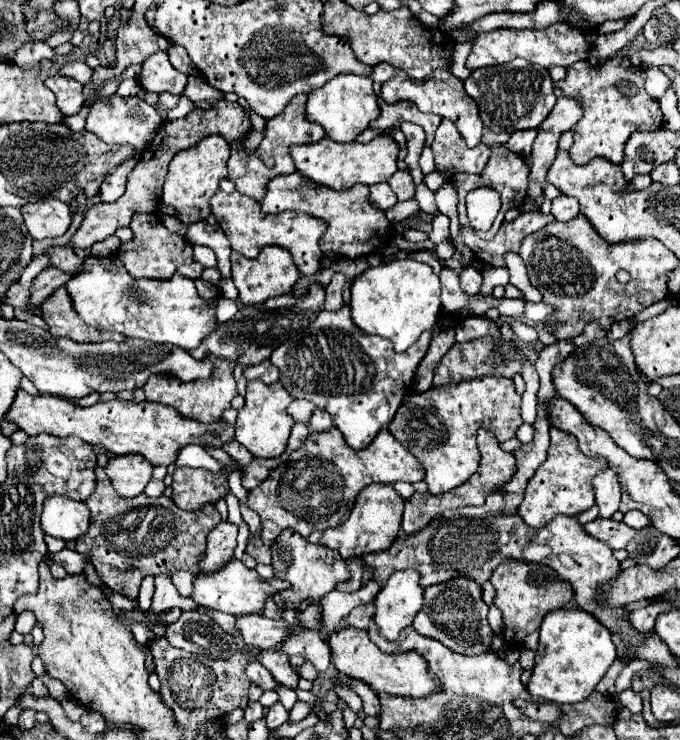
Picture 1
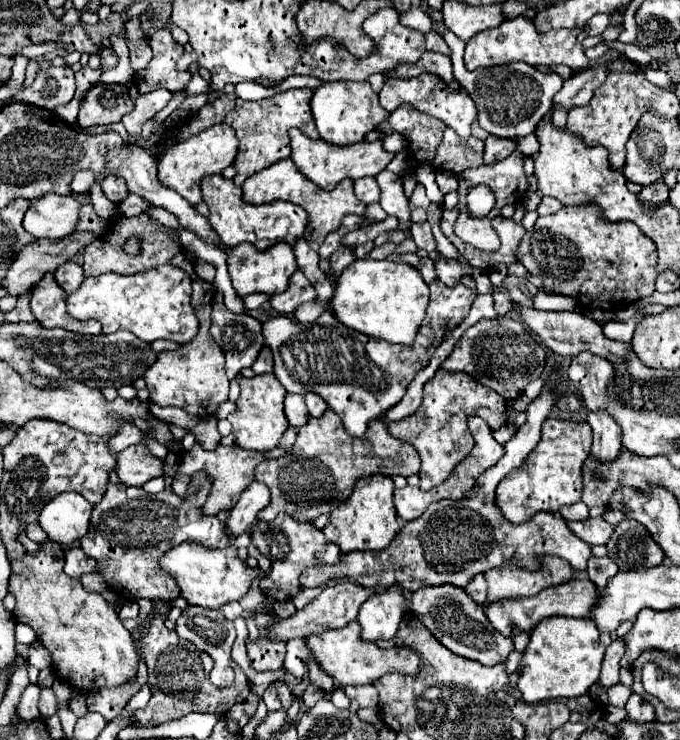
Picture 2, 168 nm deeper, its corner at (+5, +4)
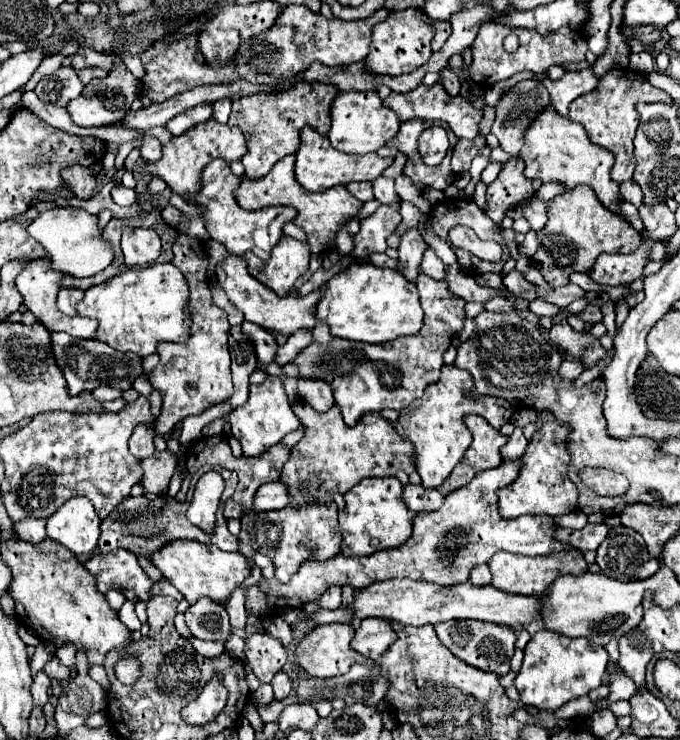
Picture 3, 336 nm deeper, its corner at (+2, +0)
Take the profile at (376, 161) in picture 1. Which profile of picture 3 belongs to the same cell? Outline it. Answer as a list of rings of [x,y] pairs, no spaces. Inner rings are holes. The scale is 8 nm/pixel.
[[[304,127],[300,131],[300,147],[296,151],[296,179],[308,191],[326,191],[328,187],[348,185],[352,181],[374,181],[390,165],[392,165],[392,159],[380,157],[378,153],[346,155],[342,151],[336,151],[330,145],[328,137],[318,135],[312,127]]]

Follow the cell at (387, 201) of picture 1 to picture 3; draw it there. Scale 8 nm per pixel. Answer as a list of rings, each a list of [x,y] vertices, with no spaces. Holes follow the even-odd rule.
[[[350,183],[348,185],[348,191],[360,199],[362,203],[364,201],[372,201],[374,199],[374,191],[372,191],[372,183]]]

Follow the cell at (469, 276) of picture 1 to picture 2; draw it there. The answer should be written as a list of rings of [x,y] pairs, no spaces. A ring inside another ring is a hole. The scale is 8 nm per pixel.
[[[437,257],[437,259],[435,259],[435,275],[437,275],[437,279],[443,281],[445,285],[453,287],[455,283],[459,283],[461,273],[463,273],[463,269],[461,269],[459,261],[447,259],[447,257]]]

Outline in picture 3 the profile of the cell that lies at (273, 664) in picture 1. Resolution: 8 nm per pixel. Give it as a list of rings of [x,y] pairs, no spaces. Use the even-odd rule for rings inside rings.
[[[232,627],[232,633],[246,639],[246,647],[244,647],[244,655],[254,671],[254,675],[260,679],[260,683],[270,683],[272,677],[282,671],[284,663],[288,661],[288,653],[284,649],[284,645],[266,635],[266,633],[252,633],[246,635],[246,631]]]

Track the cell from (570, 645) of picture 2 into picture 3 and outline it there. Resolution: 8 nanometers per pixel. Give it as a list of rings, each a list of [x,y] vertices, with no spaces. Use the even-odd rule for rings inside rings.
[[[538,631],[524,649],[524,663],[516,675],[516,689],[524,705],[538,709],[558,709],[564,703],[588,695],[602,685],[608,665],[608,653],[604,647],[590,643],[586,637],[566,637],[556,631]]]

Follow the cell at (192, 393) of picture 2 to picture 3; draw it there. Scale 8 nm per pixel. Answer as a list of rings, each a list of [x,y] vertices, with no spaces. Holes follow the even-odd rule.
[[[178,235],[174,243],[172,263],[184,273],[190,287],[190,309],[192,309],[192,329],[186,343],[160,343],[158,355],[160,363],[148,375],[152,387],[162,395],[162,413],[154,421],[154,429],[160,435],[172,431],[188,415],[200,415],[208,407],[222,403],[232,397],[230,381],[230,353],[228,353],[228,329],[230,323],[226,313],[212,303],[212,293],[208,287],[208,257],[204,241],[192,239],[188,235]]]

